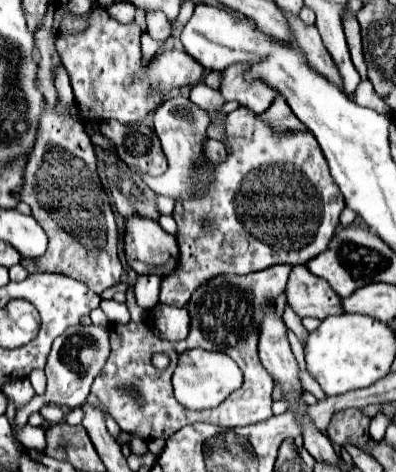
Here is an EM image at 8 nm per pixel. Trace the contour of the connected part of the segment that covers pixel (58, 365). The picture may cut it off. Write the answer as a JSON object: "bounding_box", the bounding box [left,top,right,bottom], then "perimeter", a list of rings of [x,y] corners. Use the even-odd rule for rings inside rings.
{"bounding_box":[16,325,110,425],"perimeter":[[[74,325],[68,327],[52,345],[48,363],[46,363],[46,377],[48,387],[43,395],[36,395],[26,407],[22,407],[16,413],[16,423],[24,425],[28,423],[28,415],[34,411],[40,411],[45,404],[54,403],[66,405],[66,407],[82,407],[90,393],[90,385],[96,379],[96,375],[102,371],[108,355],[110,355],[110,331],[102,325]]]}

